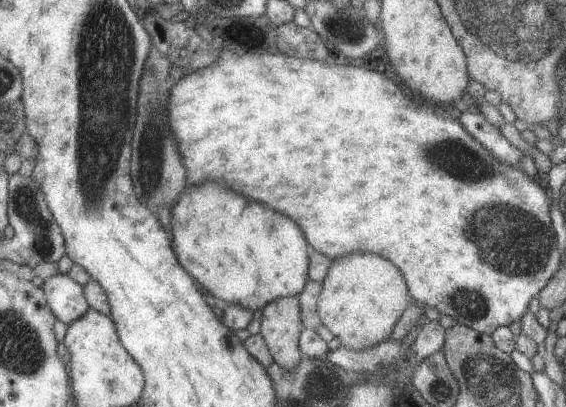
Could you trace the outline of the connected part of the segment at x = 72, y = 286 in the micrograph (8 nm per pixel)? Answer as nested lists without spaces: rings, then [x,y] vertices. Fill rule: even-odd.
[[[67,274],[51,277],[42,288],[48,294],[48,302],[60,321],[67,325],[81,319],[91,307],[83,285]]]

